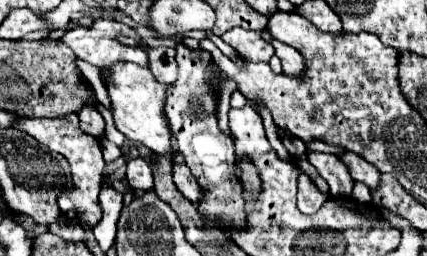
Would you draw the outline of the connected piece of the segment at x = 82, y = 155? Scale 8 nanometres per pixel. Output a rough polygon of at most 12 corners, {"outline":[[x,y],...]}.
{"outline":[[77,115],[23,119],[17,129],[71,165],[73,195],[63,213],[93,229],[105,161],[99,141],[81,131]]}

